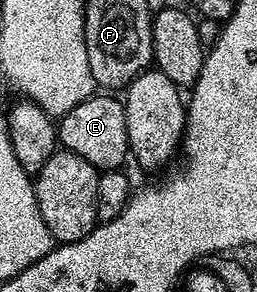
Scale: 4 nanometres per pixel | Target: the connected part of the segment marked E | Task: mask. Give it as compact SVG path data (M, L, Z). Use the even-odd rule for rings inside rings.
M93 95L77 103L73 111L69 111L57 121L60 146L73 151L73 155L81 155L85 163L93 163L93 167L100 171L123 169L126 161L129 161L123 101L115 97L118 96Z

